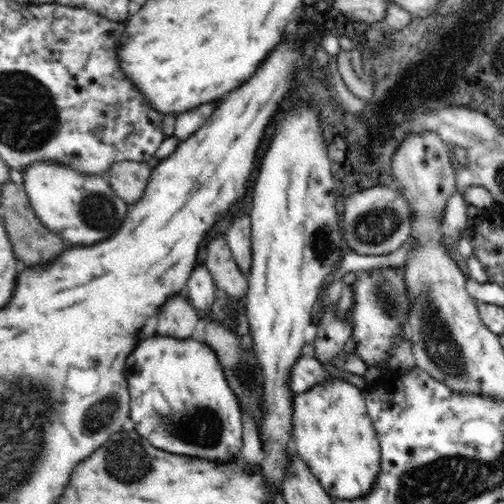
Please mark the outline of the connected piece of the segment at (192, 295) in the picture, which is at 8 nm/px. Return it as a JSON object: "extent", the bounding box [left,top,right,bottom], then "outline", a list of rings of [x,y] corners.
{"extent":[185,263,217,316],"outline":[[[205,263],[196,264],[185,285],[188,290],[188,299],[194,305],[198,316],[210,315],[217,288]]]}

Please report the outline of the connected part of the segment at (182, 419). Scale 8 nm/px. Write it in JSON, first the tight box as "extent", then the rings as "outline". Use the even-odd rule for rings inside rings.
{"extent":[126,335,244,463],"outline":[[[142,335],[126,358],[126,379],[130,393],[129,418],[136,425],[136,433],[150,444],[172,454],[186,454],[218,463],[236,461],[240,457],[244,438],[243,411],[228,387],[222,364],[208,344],[194,336],[178,339],[172,335]]]}

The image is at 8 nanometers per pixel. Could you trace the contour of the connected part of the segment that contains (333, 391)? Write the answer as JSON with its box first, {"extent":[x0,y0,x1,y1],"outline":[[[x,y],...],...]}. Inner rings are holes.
{"extent":[292,377,381,500],"outline":[[[330,377],[324,384],[316,384],[312,390],[294,397],[292,405],[292,448],[310,467],[331,498],[356,500],[366,498],[380,470],[381,448],[373,423],[367,413],[363,392],[350,382]]]}

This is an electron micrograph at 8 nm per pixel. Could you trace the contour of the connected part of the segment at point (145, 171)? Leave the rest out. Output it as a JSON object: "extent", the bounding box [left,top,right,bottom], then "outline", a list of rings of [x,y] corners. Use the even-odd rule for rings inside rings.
{"extent":[106,162,151,205],"outline":[[[116,162],[106,174],[114,192],[128,205],[135,203],[148,184],[151,168],[147,162]]]}

